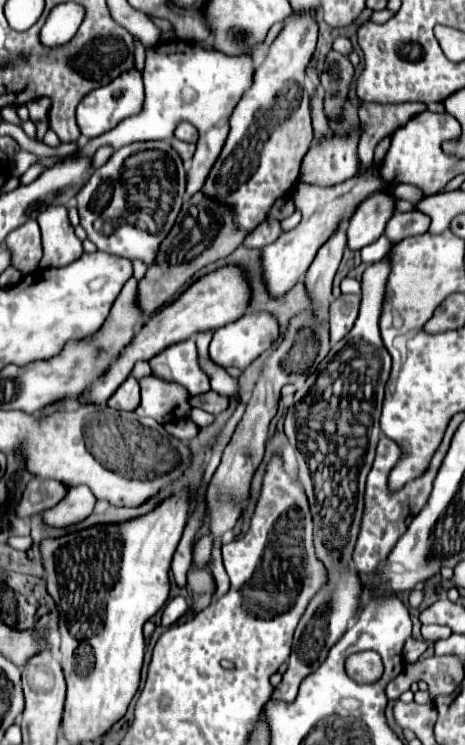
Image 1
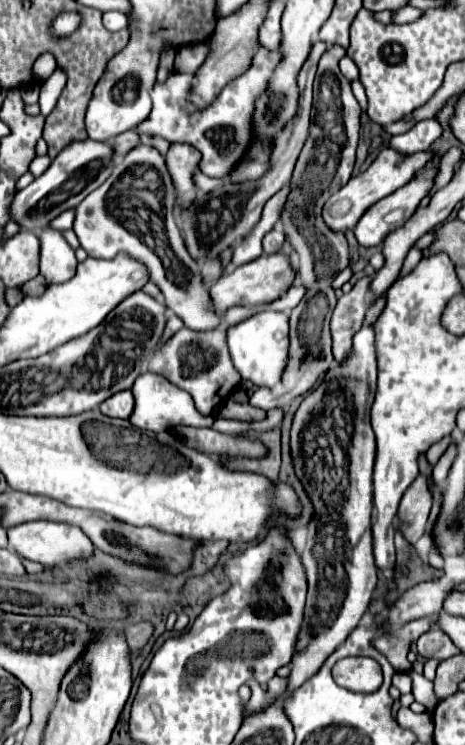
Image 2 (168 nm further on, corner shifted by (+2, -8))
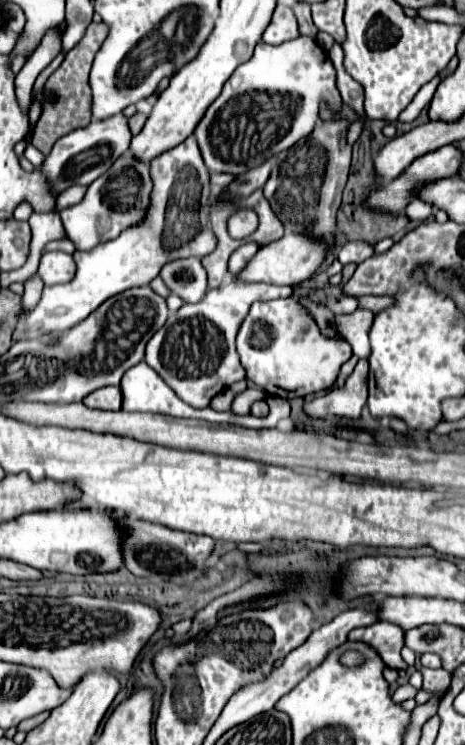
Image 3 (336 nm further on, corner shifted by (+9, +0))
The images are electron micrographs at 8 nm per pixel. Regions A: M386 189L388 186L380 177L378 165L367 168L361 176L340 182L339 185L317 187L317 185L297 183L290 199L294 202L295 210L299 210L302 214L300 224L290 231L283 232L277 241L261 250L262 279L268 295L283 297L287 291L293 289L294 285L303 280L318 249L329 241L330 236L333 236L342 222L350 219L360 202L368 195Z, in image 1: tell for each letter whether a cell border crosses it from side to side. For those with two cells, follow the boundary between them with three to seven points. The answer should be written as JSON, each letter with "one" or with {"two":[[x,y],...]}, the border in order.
{"A":"one"}

